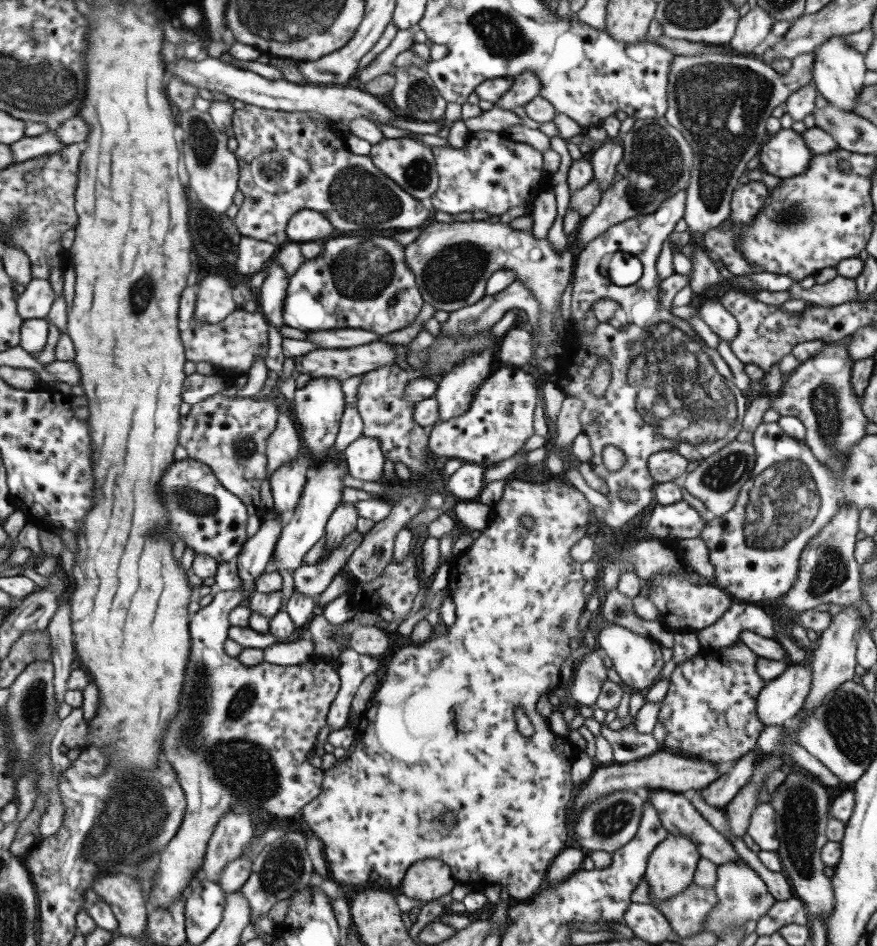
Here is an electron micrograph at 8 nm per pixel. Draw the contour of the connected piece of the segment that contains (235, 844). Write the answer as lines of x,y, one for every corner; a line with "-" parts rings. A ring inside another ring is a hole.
227,812
218,821
203,858
204,878
220,885
224,867
238,858
253,838
253,820
247,814

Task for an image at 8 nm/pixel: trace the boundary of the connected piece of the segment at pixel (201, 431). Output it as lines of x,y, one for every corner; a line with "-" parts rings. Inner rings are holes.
219,392
193,404
190,412
180,418
179,444
184,446
190,458
211,468
220,484
246,504
249,515
260,513
260,486
267,479
267,438
276,430
278,415
276,405
270,401
236,395
228,397

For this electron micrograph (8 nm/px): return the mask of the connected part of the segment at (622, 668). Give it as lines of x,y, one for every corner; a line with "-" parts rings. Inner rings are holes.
605,624
599,635
597,644
600,646
600,652
605,656
609,667
618,673
624,685
644,693
658,682
665,664
658,644
620,625

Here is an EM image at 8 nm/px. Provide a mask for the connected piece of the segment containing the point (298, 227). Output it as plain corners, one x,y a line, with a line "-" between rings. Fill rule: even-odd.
314,210
296,212
286,225
288,242
303,243
308,241
325,241
336,234
334,226

